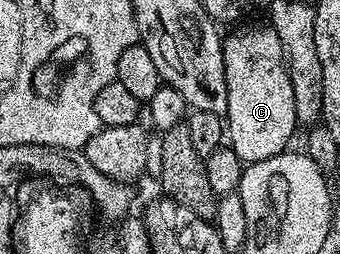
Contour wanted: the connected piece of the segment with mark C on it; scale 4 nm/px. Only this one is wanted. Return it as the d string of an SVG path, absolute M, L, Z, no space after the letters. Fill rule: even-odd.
M268 24L245 26L233 29L236 31L228 36L226 34L222 43L224 76L228 91L228 106L224 120L230 148L240 156L243 163L249 164L283 153L289 147L287 144L295 128L298 128L298 121L295 116L295 96L292 93L290 74L284 67L283 49L279 37ZM276 73L278 73L278 85L271 86L267 74Z

